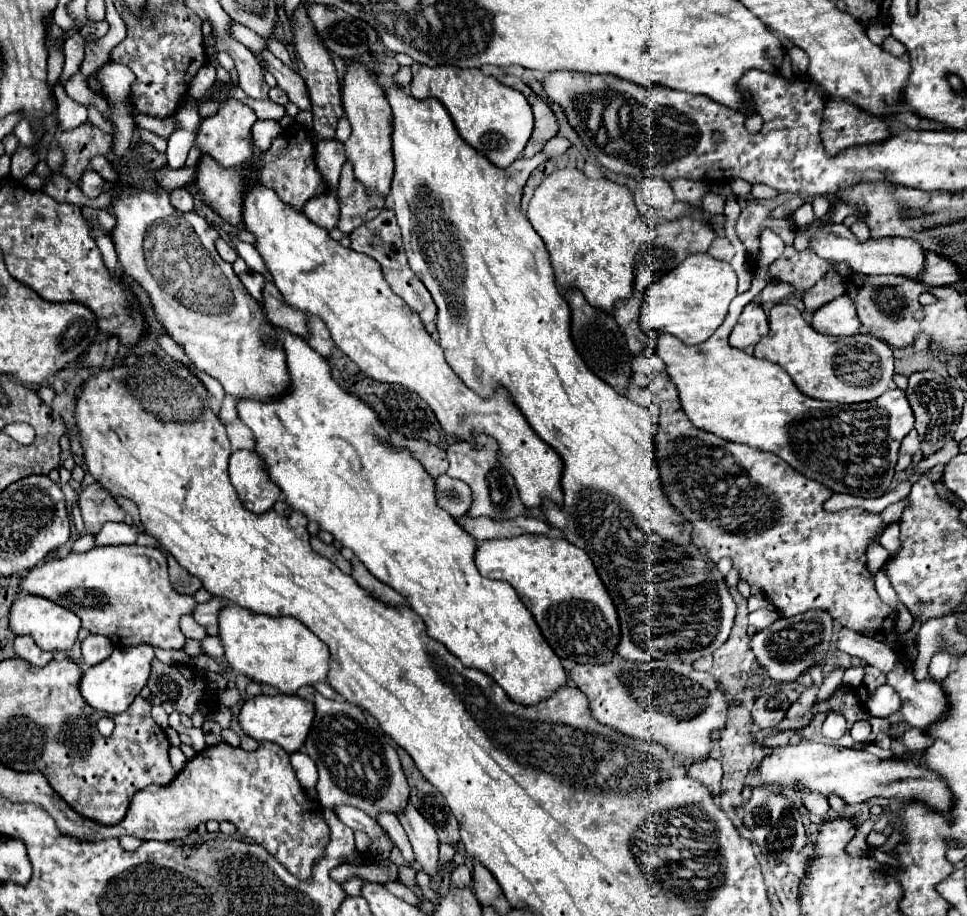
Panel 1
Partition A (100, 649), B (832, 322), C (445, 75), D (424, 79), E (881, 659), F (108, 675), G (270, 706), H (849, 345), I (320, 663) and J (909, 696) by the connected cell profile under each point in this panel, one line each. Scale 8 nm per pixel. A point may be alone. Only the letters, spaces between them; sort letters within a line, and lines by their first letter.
A
B
C D
E
F
G
H
I
J

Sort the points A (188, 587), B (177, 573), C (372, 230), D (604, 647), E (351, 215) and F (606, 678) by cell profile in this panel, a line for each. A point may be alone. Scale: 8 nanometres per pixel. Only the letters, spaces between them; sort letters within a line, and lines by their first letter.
A B
C
D
E
F

